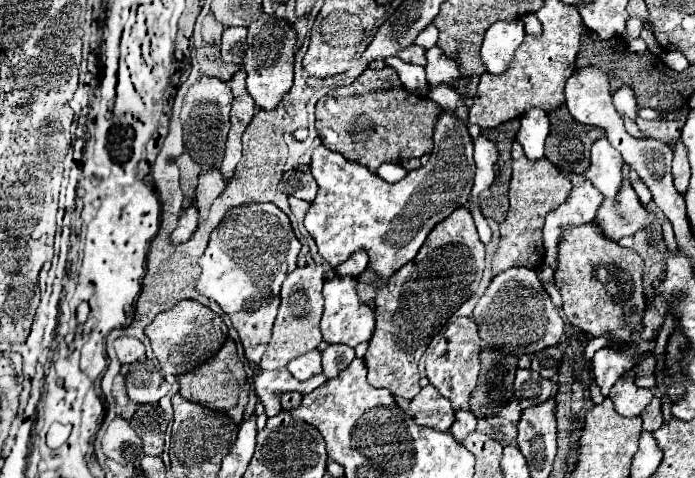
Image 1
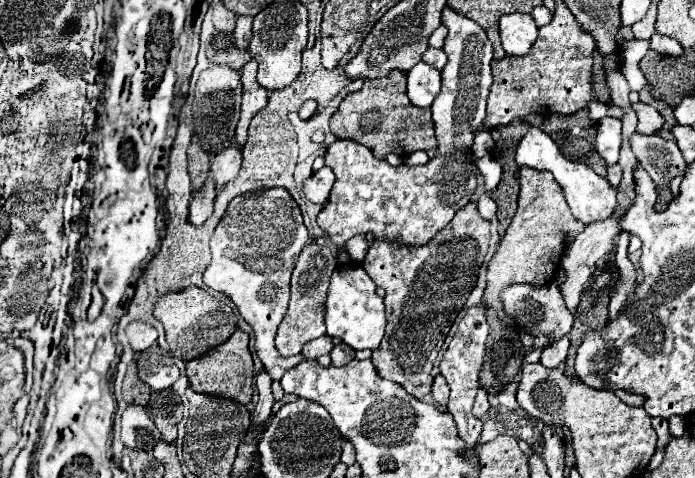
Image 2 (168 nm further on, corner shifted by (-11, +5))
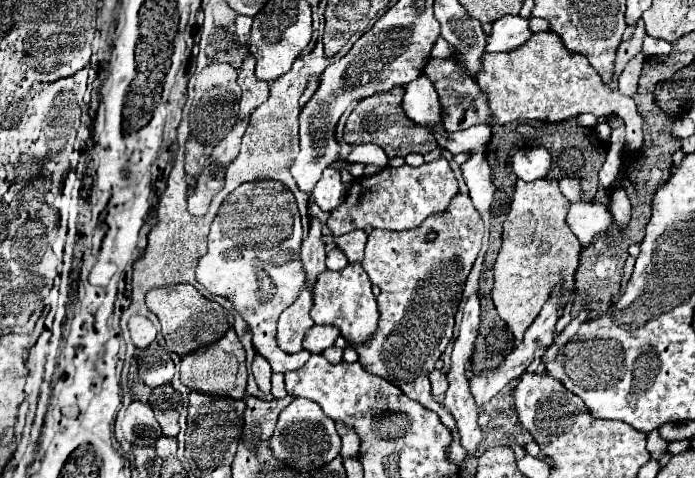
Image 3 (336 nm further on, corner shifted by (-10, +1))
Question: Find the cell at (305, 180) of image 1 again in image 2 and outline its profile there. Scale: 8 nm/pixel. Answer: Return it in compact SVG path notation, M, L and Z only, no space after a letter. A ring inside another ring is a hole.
M322 167L320 171L314 171L306 181L304 181L304 193L312 203L326 203L330 189L334 185L334 173L330 167Z

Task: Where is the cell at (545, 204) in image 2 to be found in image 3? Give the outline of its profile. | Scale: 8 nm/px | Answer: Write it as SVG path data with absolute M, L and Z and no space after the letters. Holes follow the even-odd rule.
M537 179L531 183L517 181L511 209L503 223L503 245L495 261L493 303L499 317L507 323L515 337L515 345L523 341L523 333L535 321L541 307L551 297L553 289L561 285L563 307L571 301L575 291L575 269L579 261L579 239L567 225L567 199L559 191L557 181Z

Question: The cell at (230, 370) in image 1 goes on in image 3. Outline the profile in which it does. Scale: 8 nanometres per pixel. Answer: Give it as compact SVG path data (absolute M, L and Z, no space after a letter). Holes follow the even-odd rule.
M229 329L219 341L213 345L207 345L203 349L197 349L181 359L181 383L187 385L193 391L207 393L207 395L227 395L233 399L245 397L247 387L247 369L245 369L245 351L235 335L233 329Z

